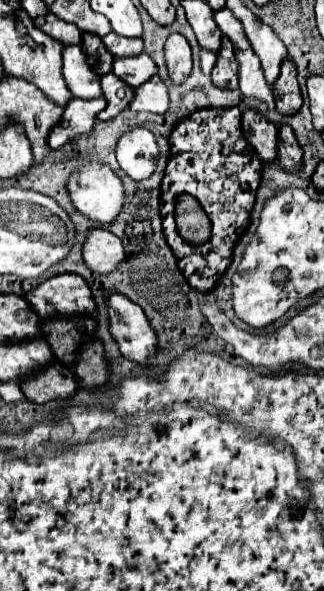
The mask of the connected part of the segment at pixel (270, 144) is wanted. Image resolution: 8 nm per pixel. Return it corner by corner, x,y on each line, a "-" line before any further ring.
244,111
242,113
242,131
246,141
256,149
258,157
266,163
272,163
276,159
276,143
278,143
278,127
264,119
258,111

